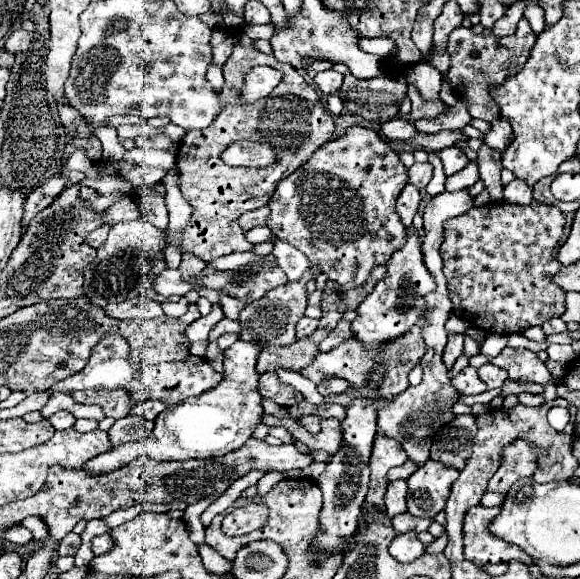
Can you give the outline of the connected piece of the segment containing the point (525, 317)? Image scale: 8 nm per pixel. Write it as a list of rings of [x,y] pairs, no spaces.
[[[532,201],[526,207],[500,203],[488,203],[484,207],[472,207],[460,217],[450,219],[444,225],[444,275],[448,279],[452,309],[468,325],[484,329],[486,333],[518,333],[534,325],[542,325],[548,319],[564,313],[564,291],[552,283],[552,275],[558,273],[556,247],[564,231],[564,215],[552,205]]]

